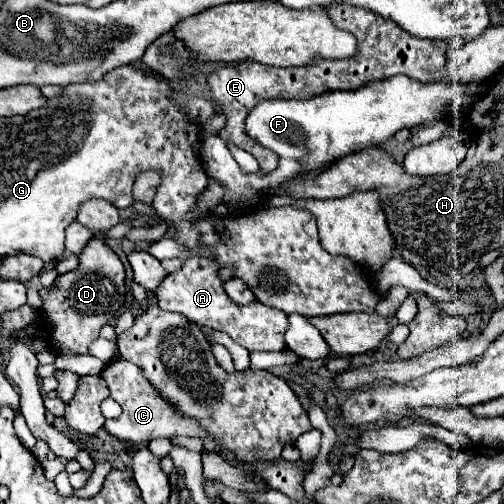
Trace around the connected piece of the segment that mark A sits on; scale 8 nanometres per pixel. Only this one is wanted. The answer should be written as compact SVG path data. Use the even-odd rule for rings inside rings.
M201 256L187 258L179 272L167 274L165 280L157 286L155 294L157 294L159 306L169 312L179 312L201 326L229 334L237 344L241 344L249 352L253 352L253 350L283 352L285 350L283 336L287 330L287 314L277 308L269 308L257 300L251 304L245 304L245 306L235 304L225 294L225 290L221 286L223 282L217 278L217 270L219 270L219 266L215 262L211 262L209 258L201 258Z

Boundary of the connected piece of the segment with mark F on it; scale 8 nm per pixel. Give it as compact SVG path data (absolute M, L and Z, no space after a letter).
M393 76L387 80L375 80L359 90L337 90L325 92L307 100L261 100L247 116L245 126L247 134L273 150L279 156L279 166L273 172L243 172L235 158L231 156L227 144L219 136L209 136L203 142L201 158L207 174L217 178L227 186L227 196L237 202L239 198L247 198L249 204L237 206L235 210L247 212L255 210L253 198L281 182L295 178L307 170L317 170L345 154L359 152L369 146L377 146L387 142L401 128L411 128L423 122L431 122L433 118L445 118L461 114L469 108L479 92L483 92L483 82L479 84L451 84L447 80L437 84L423 84L409 76Z

